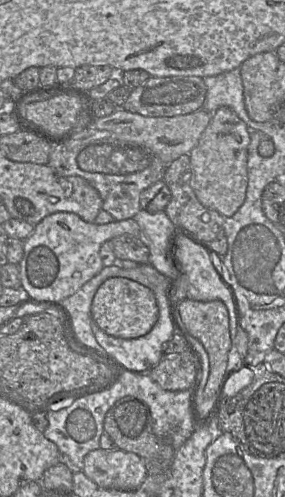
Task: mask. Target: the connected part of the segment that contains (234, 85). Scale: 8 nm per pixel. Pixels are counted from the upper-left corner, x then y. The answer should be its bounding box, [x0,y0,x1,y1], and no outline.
[202,66,253,129]

